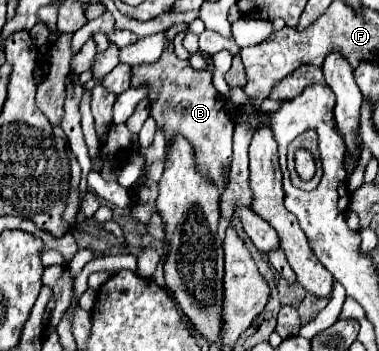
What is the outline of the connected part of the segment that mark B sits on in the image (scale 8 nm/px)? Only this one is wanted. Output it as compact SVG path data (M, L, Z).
M163 50L157 62L131 66L131 88L137 88L141 84L149 88L151 118L163 126L167 140L173 138L173 132L183 134L195 148L197 168L203 174L211 176L215 186L221 188L221 174L231 162L235 124L225 112L225 102L221 94L211 84L211 72L197 72L189 66L189 62L177 58L175 52Z

